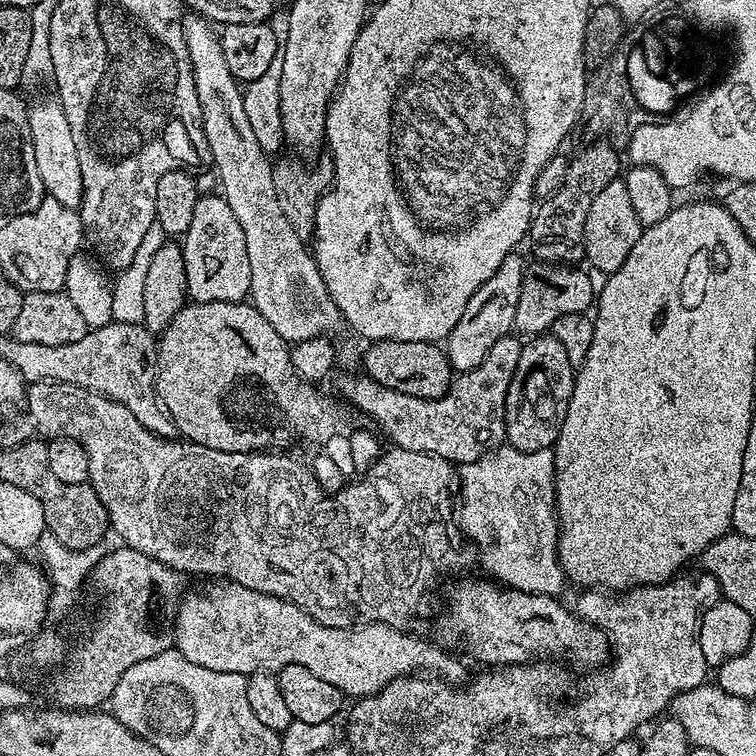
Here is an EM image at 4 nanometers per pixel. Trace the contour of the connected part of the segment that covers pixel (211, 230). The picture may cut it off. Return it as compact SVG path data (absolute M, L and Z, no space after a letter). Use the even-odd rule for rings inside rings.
M204 194L194 208L190 228L182 237L187 299L202 302L241 302L251 290L245 235L220 194Z

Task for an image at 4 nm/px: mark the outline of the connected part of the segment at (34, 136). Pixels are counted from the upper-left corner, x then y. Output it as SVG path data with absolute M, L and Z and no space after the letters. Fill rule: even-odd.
M56 98L31 101L28 109L30 138L34 146L34 160L38 162L38 174L42 177L45 193L53 196L62 206L79 209L83 202L83 182L81 163L78 162L77 147L66 114Z

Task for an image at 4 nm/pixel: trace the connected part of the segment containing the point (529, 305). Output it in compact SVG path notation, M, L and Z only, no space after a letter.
M536 262L525 271L518 299L513 329L521 337L531 338L547 333L558 318L575 312L587 313L594 304L592 280L580 269L563 263Z

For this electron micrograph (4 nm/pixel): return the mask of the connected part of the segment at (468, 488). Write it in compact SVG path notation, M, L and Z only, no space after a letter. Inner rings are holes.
M496 446L482 458L459 465L458 523L478 557L478 564L493 581L530 594L561 595L566 577L556 553L560 530L556 518L556 453L552 448L523 452L511 446Z

